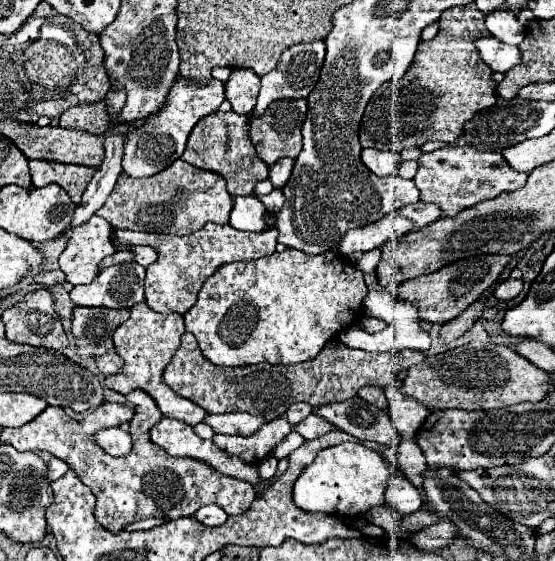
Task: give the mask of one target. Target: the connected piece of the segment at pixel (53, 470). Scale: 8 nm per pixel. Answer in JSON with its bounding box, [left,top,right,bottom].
[48,458,68,482]

